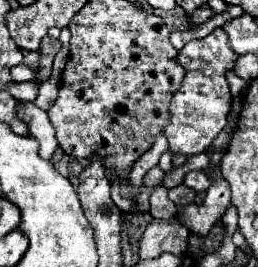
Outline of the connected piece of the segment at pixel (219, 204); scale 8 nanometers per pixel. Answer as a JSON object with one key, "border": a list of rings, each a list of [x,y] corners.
{"border":[[[223,178],[213,180],[213,184],[207,190],[207,198],[201,206],[189,206],[179,210],[179,220],[193,230],[197,236],[207,236],[213,222],[217,222],[219,216],[225,214],[229,206],[229,186]]]}

